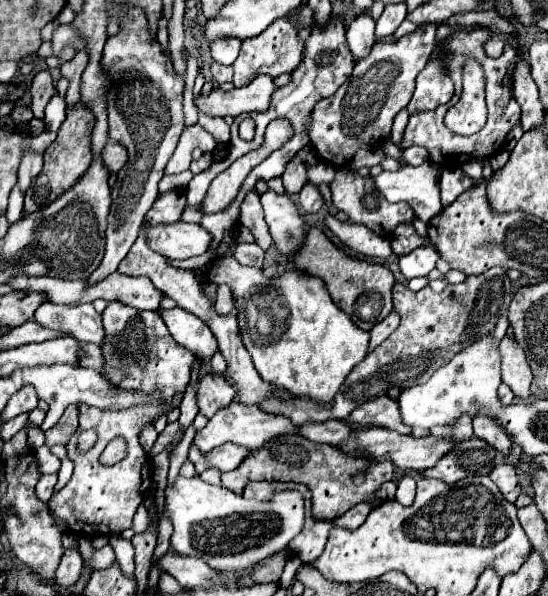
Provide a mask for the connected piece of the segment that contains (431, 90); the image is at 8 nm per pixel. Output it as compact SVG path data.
M441 23L437 27L437 37L435 37L435 49L423 67L423 71L417 75L417 87L415 93L407 105L409 113L415 113L419 109L435 109L443 103L447 103L453 95L453 81L447 73L445 67L445 55L447 55L447 39L459 31L475 31L481 25L473 27L453 27L447 23Z

